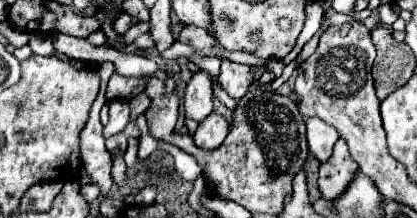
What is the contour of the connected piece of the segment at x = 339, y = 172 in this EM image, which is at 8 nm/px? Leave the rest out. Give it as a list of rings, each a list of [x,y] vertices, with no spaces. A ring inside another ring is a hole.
[[[338,141],[334,145],[334,153],[330,157],[330,161],[320,165],[320,177],[318,177],[318,185],[322,191],[324,199],[338,199],[346,185],[350,185],[350,181],[354,179],[354,173],[358,171],[358,163],[352,161],[350,151],[346,149],[346,141]]]

